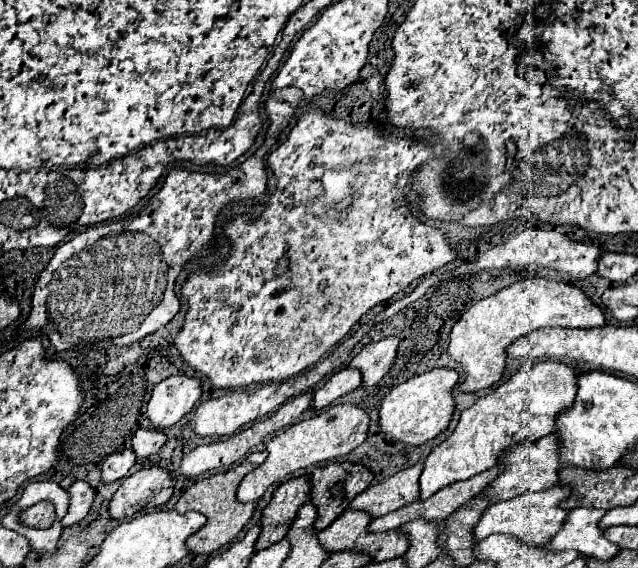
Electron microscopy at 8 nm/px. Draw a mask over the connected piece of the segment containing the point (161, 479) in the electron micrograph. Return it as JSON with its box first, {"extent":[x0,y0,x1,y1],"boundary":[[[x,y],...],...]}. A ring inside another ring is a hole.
{"extent":[109,466,175,520],"boundary":[[[159,466],[143,468],[123,480],[109,504],[109,514],[115,520],[123,520],[143,510],[163,506],[173,496],[173,488],[175,480],[171,472]]]}

